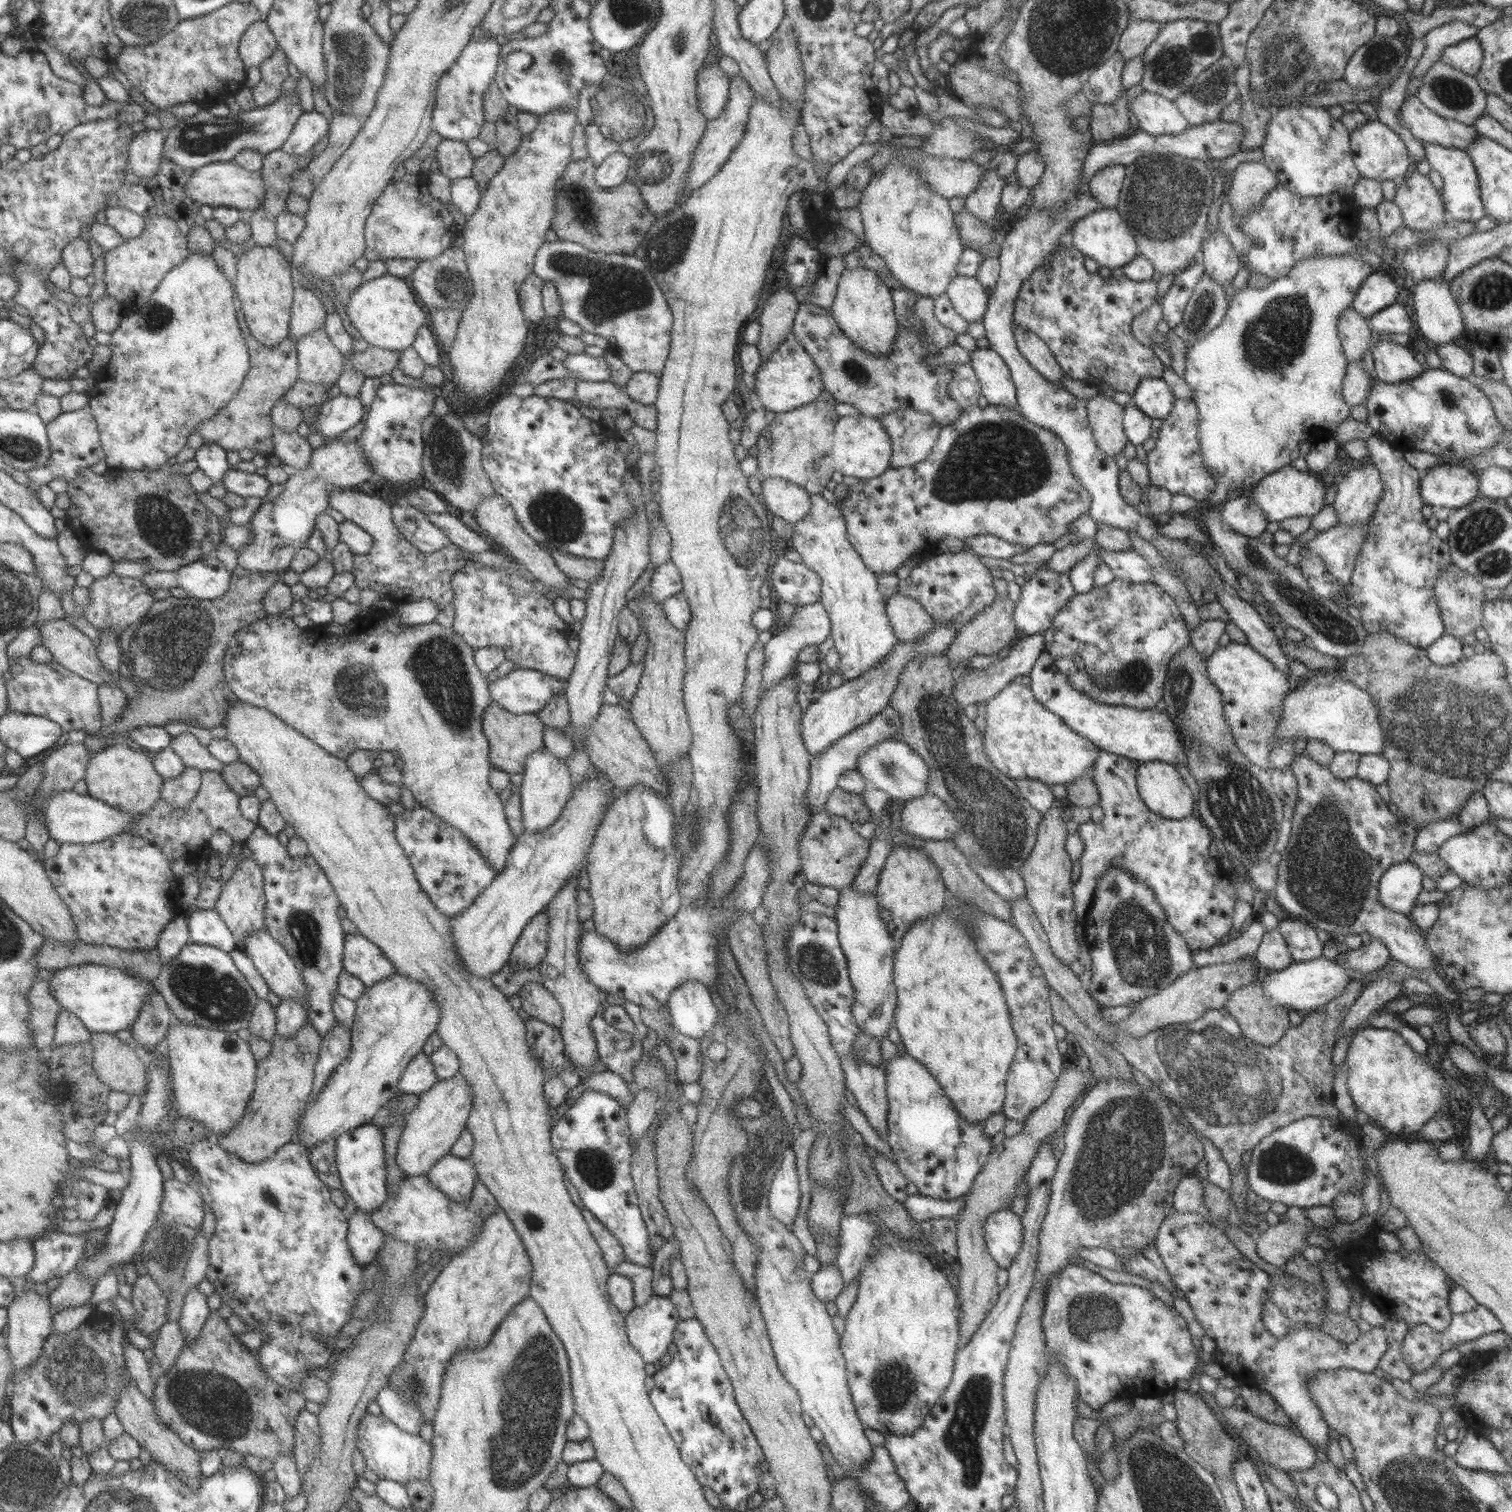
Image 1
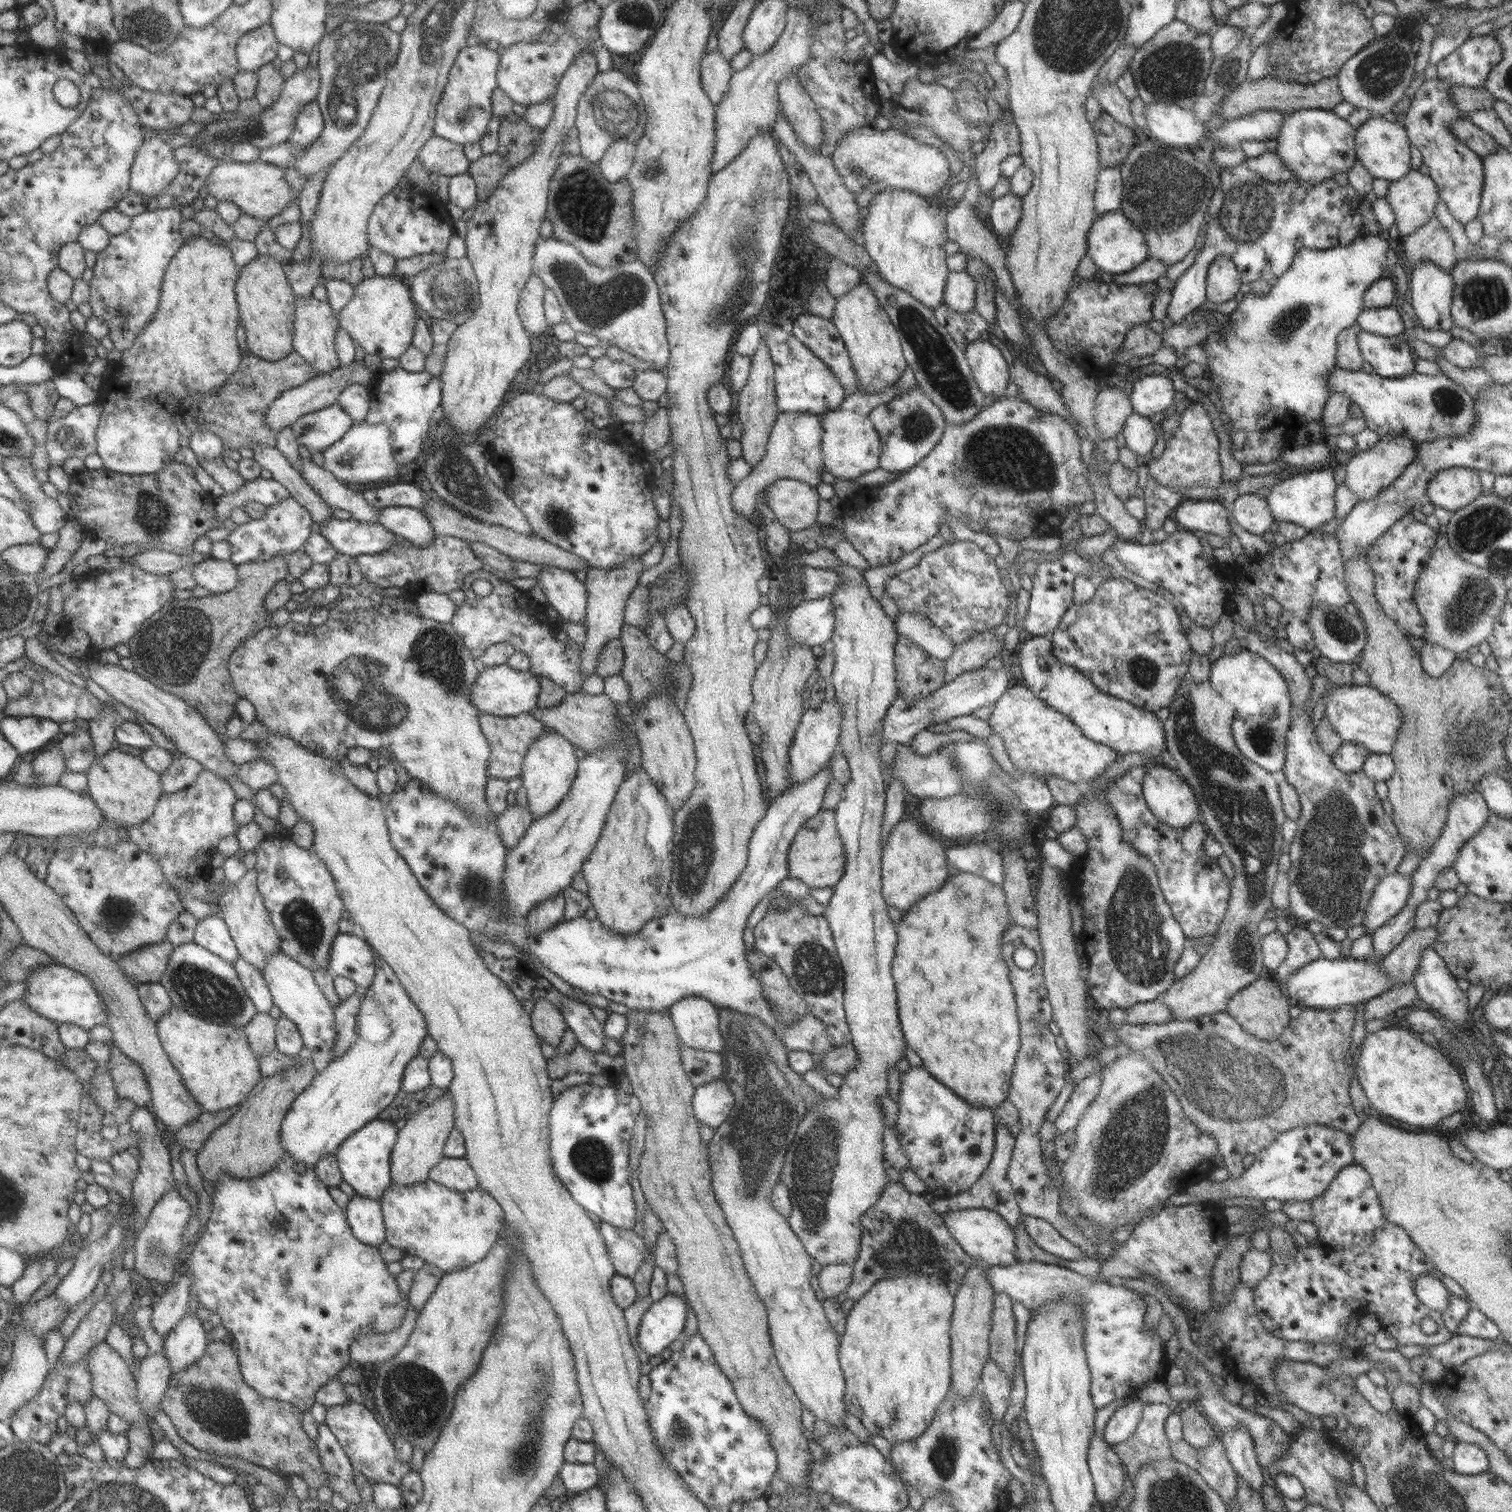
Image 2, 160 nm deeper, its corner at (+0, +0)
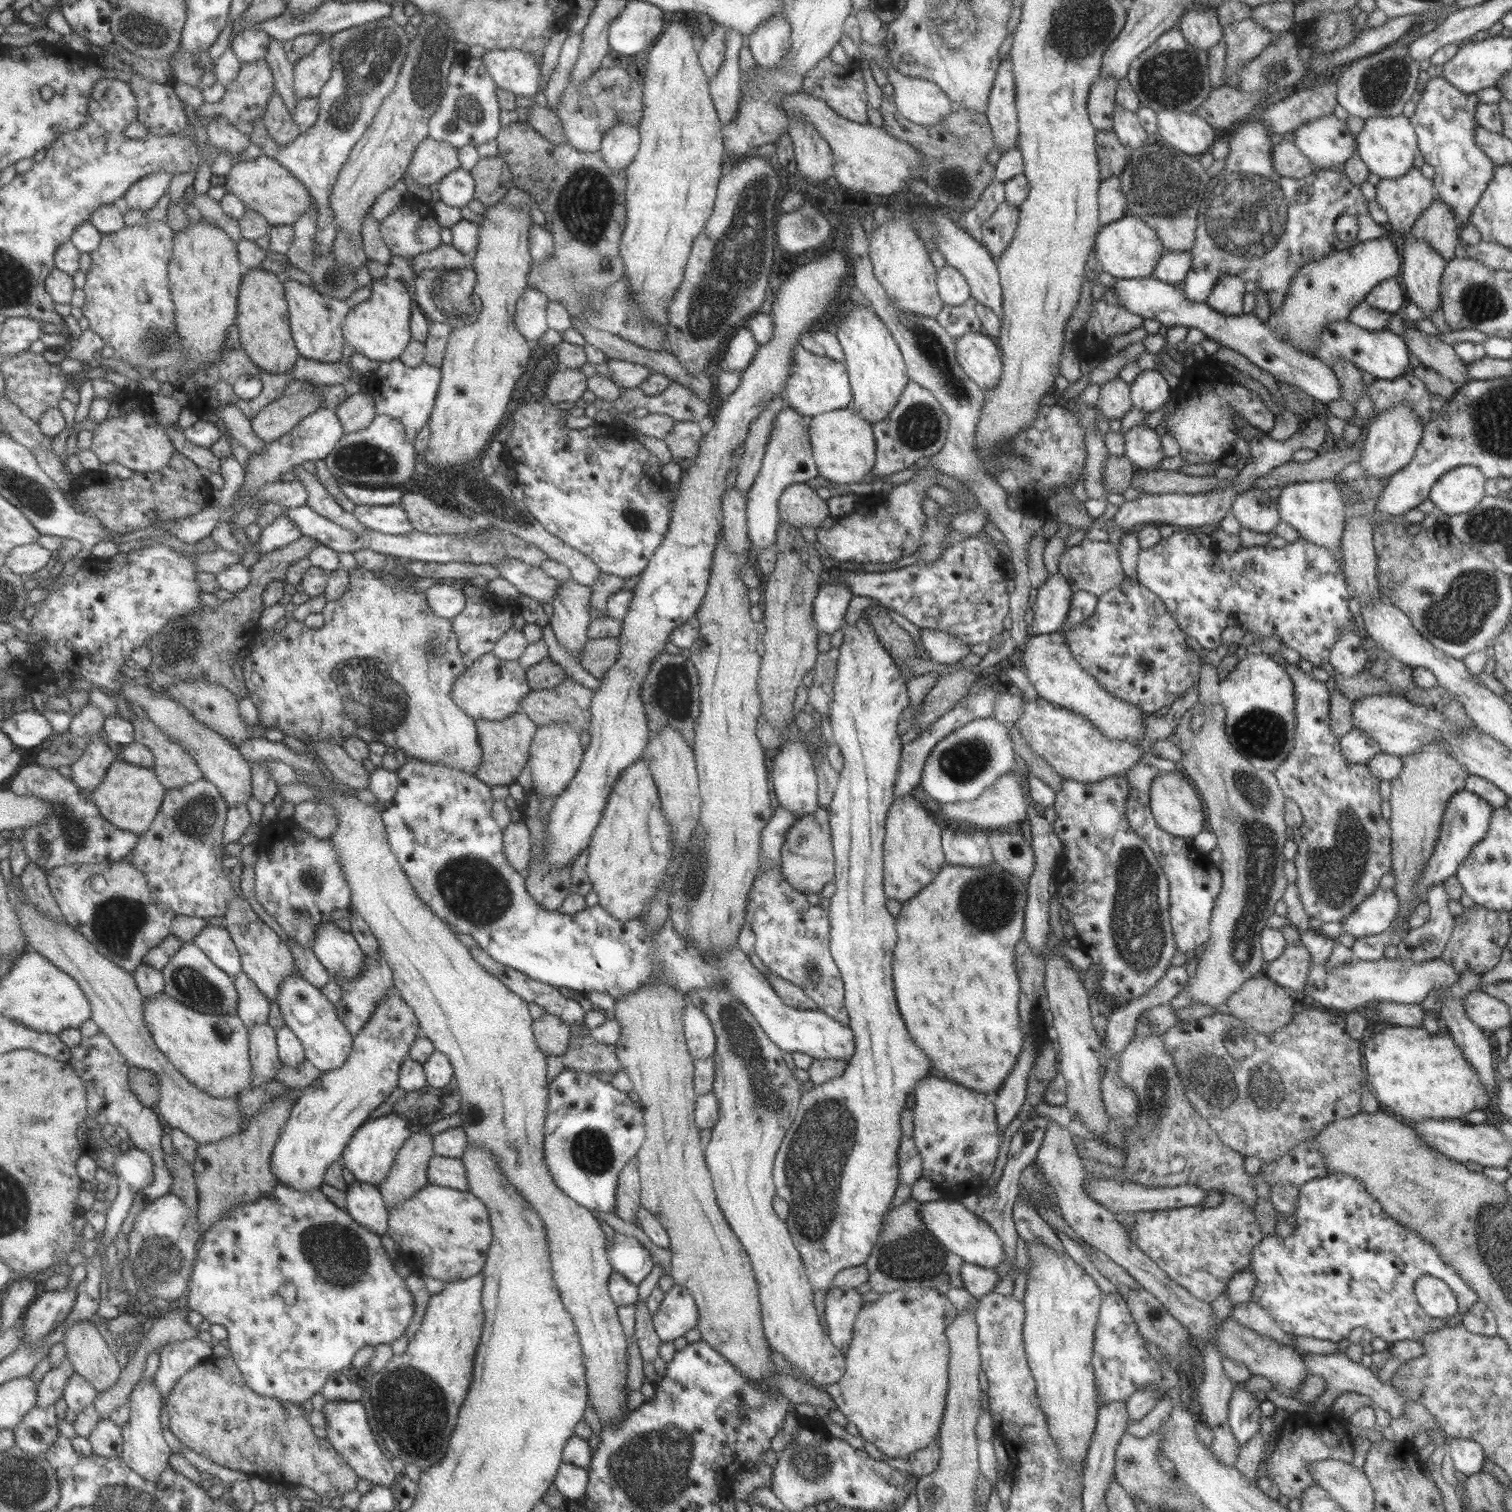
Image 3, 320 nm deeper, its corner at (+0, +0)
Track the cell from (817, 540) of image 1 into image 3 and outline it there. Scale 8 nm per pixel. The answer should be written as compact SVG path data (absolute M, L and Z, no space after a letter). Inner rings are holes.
M859 618L853 625L843 622L841 626L843 632L843 642L838 648L837 673L835 681L833 681L833 698L828 710L830 718L830 725L832 730L832 743L838 746L841 757L843 758L843 767L838 772L838 783L836 784L831 802L826 806L828 812L828 825L830 826L830 833L832 838L832 853L834 856L834 877L832 881L835 884L835 893L829 898L828 919L830 924L830 943L829 952L833 962L836 964L842 985L844 988L844 1005L848 1012L849 1024L848 1027L852 1030L854 1036L854 1053L846 1062L844 1071L832 1079L826 1080L823 1084L813 1085L810 1090L801 1093L797 1113L795 1114L789 1130L785 1132L785 1136L781 1141L781 1146L775 1154L775 1162L773 1164L772 1179L774 1182L775 1194L782 1198L788 1206L788 1219L786 1223L787 1229L793 1246L798 1250L802 1266L804 1266L805 1274L807 1275L812 1292L815 1290L827 1291L832 1286L834 1274L837 1274L844 1268L850 1266L863 1265L867 1257L871 1254L872 1246L876 1243L881 1223L883 1223L883 1215L888 1211L888 1206L891 1204L895 1188L898 1186L898 1169L897 1169L897 1148L901 1140L901 1128L899 1125L899 1117L901 1111L906 1108L905 1099L909 1092L913 1093L913 1089L917 1087L917 1083L922 1078L929 1075L929 1068L932 1067L931 1061L927 1055L913 1042L913 1039L907 1032L905 1023L899 1014L897 1008L897 1001L894 995L894 982L892 981L892 950L896 943L896 932L894 918L885 909L885 899L882 886L882 842L884 839L885 817L889 805L894 799L895 779L898 775L899 759L901 759L901 742L897 735L897 721L901 712L908 706L907 697L907 679L902 676L900 668L891 659L889 654L881 647L877 637L871 631L871 627Z

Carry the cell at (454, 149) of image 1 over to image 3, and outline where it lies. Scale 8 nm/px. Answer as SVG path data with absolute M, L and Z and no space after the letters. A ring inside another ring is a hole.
M428 137L417 144L405 175L421 186L439 183L449 172L459 168L457 149Z

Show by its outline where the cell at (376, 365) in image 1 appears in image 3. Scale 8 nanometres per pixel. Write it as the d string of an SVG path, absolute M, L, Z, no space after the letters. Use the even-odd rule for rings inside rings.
M313 385L312 390L302 390L302 392L292 394L291 396L282 395L277 400L271 402L271 404L267 404L250 419L250 427L257 438L268 443L289 432L289 429L293 428L297 422L317 409L321 409L320 394L314 390Z

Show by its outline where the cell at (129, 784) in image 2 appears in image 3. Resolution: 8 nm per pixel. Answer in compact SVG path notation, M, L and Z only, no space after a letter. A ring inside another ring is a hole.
M118 759L111 765L103 784L92 793L92 799L98 804L101 814L113 826L136 832L140 836L151 826L157 811L160 810L166 790L152 769Z

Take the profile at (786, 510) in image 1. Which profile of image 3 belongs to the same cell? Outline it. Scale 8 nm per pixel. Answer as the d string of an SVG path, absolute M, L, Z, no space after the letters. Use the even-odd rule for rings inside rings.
M795 483L783 489L778 498L778 515L781 522L793 528L819 527L829 516L826 500L815 493L815 486Z

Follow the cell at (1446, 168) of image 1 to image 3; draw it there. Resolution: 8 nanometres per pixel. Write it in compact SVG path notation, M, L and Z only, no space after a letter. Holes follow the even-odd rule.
M1442 76L1430 78L1420 96L1414 114L1408 118L1416 136L1418 153L1435 171L1432 184L1436 198L1451 208L1461 226L1479 202L1494 170L1493 162L1477 148L1473 140L1473 131L1477 127L1475 111L1478 98L1475 93L1457 90Z

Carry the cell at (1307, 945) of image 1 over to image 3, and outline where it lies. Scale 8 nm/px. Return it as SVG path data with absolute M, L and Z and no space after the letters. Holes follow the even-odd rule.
M1301 943L1286 945L1275 960L1266 961L1261 975L1278 986L1303 994L1310 958L1309 952Z

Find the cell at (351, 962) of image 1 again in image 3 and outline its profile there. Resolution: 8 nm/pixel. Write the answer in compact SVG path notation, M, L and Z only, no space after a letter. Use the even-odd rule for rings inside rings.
M330 920L314 930L310 949L331 976L355 978L364 965L364 952L353 935Z

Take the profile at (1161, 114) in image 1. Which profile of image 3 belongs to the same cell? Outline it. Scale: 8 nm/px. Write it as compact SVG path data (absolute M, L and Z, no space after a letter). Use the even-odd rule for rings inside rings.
M1165 109L1156 114L1156 122L1155 139L1184 154L1204 154L1214 144L1214 129L1195 112Z

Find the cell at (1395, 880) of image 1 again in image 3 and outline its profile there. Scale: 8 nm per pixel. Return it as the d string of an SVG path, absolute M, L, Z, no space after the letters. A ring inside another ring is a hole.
M1378 887L1370 896L1365 897L1343 920L1341 933L1351 934L1353 938L1379 934L1385 929L1390 929L1396 912L1398 911L1398 900L1392 889L1381 889Z

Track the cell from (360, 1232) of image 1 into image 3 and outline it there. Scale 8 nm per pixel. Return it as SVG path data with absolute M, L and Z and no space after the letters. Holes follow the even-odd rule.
M354 1179L345 1190L345 1212L361 1227L382 1236L387 1234L388 1210L375 1185Z

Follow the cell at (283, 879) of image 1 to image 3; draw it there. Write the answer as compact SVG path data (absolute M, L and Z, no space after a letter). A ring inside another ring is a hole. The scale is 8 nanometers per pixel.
M297 826L289 828L289 836L271 836L267 842L267 850L257 854L254 871L255 900L275 919L275 922L289 936L293 937L301 946L310 948L314 939L314 930L330 920L332 910L348 908L351 892L345 880L341 865L338 863L338 854L329 837L324 839L311 836Z

